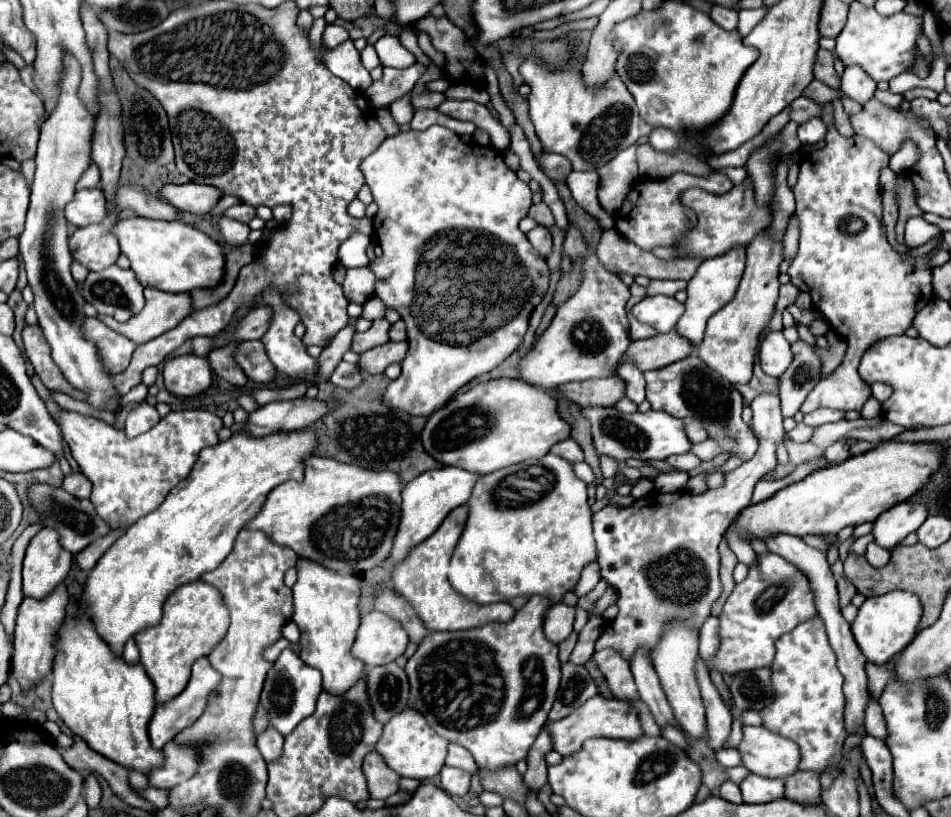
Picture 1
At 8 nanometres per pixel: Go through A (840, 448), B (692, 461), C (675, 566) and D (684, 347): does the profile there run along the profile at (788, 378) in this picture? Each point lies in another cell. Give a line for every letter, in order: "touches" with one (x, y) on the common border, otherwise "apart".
A: apart
B: apart
C: touches (780, 405)
D: apart

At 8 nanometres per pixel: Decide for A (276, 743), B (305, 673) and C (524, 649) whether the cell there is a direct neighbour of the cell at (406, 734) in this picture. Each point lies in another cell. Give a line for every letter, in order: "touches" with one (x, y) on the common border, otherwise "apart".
A: apart
B: apart
C: touches (429, 724)

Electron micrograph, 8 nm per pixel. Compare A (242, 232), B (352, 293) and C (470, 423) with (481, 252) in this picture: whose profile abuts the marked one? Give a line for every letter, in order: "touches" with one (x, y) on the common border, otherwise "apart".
A: apart
B: touches (375, 279)
C: touches (444, 405)

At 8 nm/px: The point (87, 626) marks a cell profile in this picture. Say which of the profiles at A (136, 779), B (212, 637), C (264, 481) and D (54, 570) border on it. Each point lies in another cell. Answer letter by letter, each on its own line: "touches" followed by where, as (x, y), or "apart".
A: touches (136, 769)
B: touches (151, 681)
C: touches (99, 634)
D: apart

